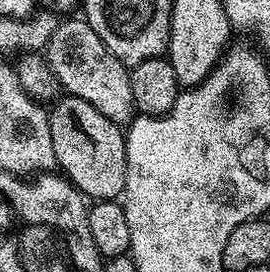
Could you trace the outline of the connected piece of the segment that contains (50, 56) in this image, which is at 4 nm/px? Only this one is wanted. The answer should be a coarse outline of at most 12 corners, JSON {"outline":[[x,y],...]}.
{"outline":[[85,19],[59,20],[44,56],[69,96],[119,127],[130,69]]}

